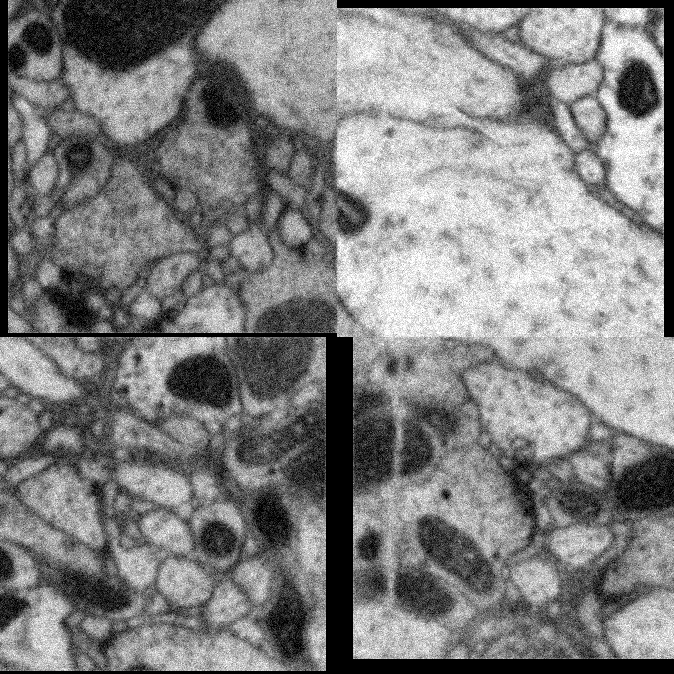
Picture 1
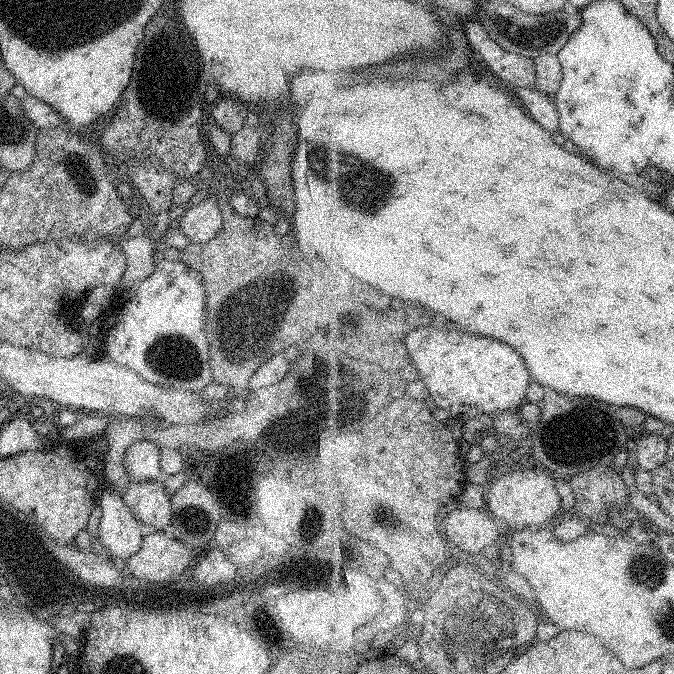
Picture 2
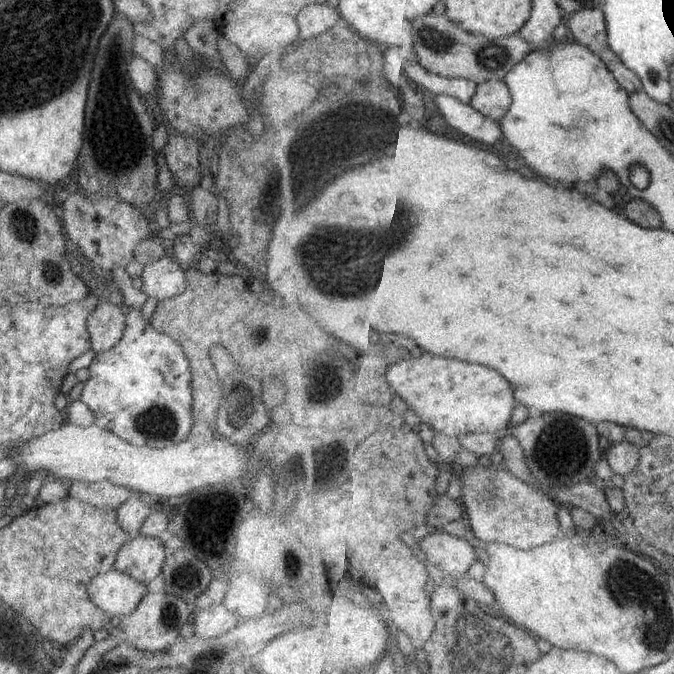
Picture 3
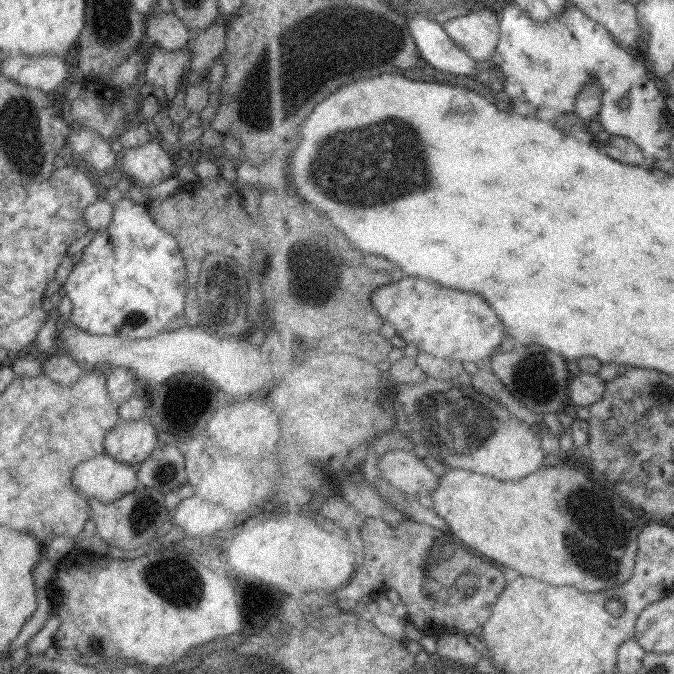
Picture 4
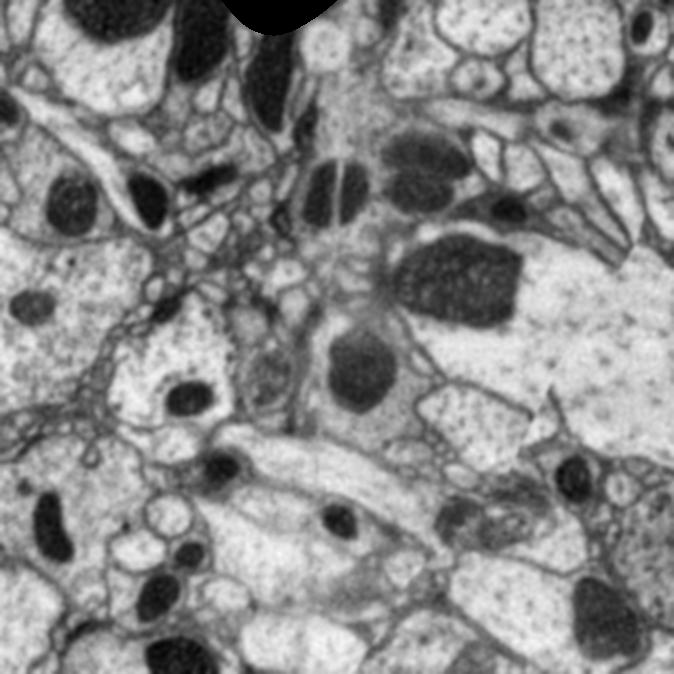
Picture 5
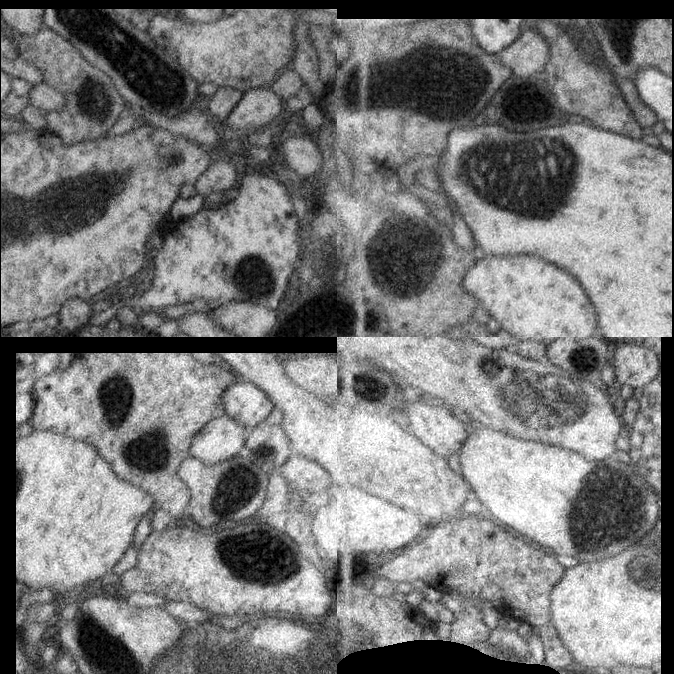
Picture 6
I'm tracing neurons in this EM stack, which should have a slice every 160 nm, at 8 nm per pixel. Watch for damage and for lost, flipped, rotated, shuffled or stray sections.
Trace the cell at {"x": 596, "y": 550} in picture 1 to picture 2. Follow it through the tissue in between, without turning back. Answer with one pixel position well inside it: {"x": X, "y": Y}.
{"x": 525, "y": 499}

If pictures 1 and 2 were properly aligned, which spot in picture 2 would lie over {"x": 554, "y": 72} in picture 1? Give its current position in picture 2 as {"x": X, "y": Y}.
{"x": 519, "y": 31}

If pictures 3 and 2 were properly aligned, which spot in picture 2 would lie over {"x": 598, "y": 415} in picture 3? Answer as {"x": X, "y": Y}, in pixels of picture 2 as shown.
{"x": 621, "y": 393}

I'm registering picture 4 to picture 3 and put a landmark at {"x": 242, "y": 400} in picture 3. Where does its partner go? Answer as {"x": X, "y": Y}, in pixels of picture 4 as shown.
{"x": 223, "y": 299}

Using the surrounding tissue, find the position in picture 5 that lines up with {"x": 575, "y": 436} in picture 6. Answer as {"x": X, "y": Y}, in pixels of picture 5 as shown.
{"x": 552, "y": 545}

